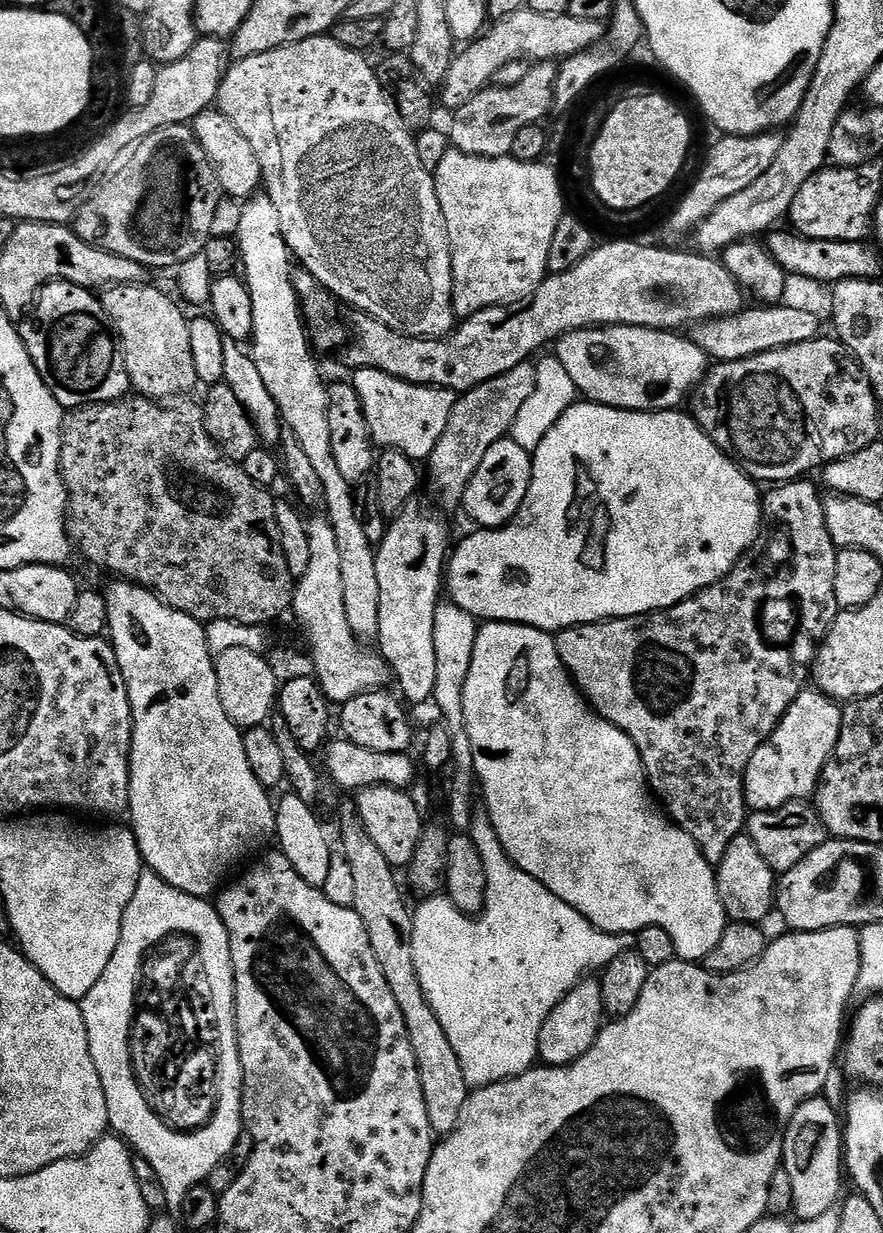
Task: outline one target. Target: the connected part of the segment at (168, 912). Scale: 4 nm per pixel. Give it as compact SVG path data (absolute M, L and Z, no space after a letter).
M151 870L141 875L134 890L134 898L130 898L130 906L126 906L117 949L114 950L105 973L98 978L98 982L84 996L80 1005L90 1041L90 1054L98 1070L98 1078L102 1078L102 1094L106 1094L108 1127L113 1133L116 1131L118 1135L128 1139L129 1146L136 1151L135 1155L139 1159L154 1166L156 1180L162 1182L162 1190L166 1190L169 1205L179 1206L191 1188L205 1183L209 1174L223 1160L228 1159L230 1149L245 1131L242 1114L244 1075L242 1058L236 1055L235 1043L224 1044L227 1057L221 1061L220 1112L216 1116L216 1124L212 1124L208 1132L200 1132L200 1136L172 1136L172 1132L168 1132L168 1128L160 1128L160 1124L152 1120L152 1112L144 1108L144 1099L137 1091L136 1084L133 1084L132 1072L129 1071L128 1015L133 1014L132 1003L140 952L145 951L148 944L156 940L156 936L164 936L164 932L172 932L172 928L188 928L188 932L196 932L196 936L200 936L200 944L204 944L204 964L208 964L208 969L212 971L220 1020L226 1026L235 1025L236 983L230 958L230 938L226 934L222 918L216 912L215 903L170 886Z

